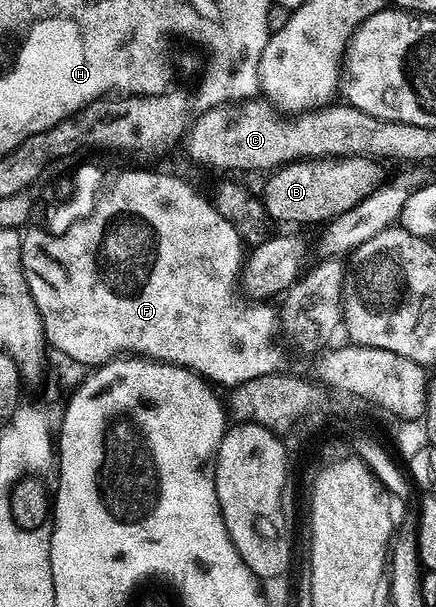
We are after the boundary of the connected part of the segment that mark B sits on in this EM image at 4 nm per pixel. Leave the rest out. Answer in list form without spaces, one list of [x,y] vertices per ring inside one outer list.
[[[310,157],[303,161],[289,161],[277,168],[272,177],[264,185],[262,200],[269,218],[276,221],[297,221],[300,225],[316,225],[327,223],[332,218],[350,211],[362,199],[369,197],[375,189],[386,181],[384,169],[374,157]]]

